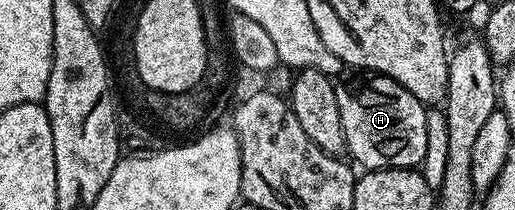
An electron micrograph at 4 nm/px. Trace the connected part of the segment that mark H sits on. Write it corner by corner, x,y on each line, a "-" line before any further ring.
355,74
352,80
345,81
343,85
340,83
338,87
336,87
335,93
337,94
337,106
341,110
341,126
345,130
345,138
347,139
347,152
349,153
350,159
354,161
356,165
364,164
362,167
367,170
374,170
376,168
418,169
420,165
422,165
423,159
425,158
426,116
428,109
417,98
413,98
413,94
409,94
409,90
405,90
405,86
401,86
397,81
388,76
380,76
378,74

